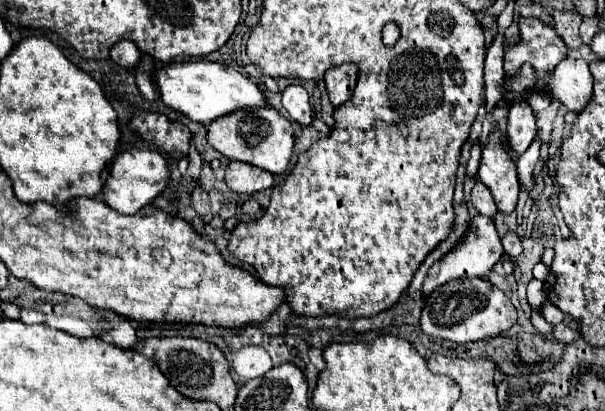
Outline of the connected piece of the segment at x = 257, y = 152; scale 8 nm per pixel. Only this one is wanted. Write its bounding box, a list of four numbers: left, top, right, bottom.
[208,105,294,173]

